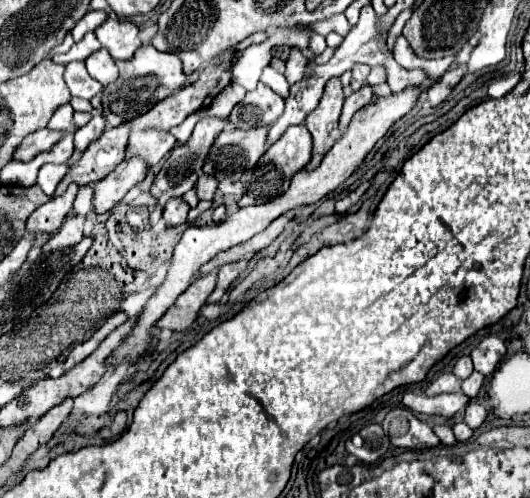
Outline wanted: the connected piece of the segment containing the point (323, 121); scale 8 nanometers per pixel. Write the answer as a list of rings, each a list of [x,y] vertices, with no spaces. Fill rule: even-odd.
[[[332,78],[324,88],[324,96],[320,104],[306,118],[306,128],[314,138],[314,148],[312,148],[312,160],[304,170],[314,170],[320,164],[322,156],[342,136],[338,130],[342,102],[344,102],[344,92],[342,92],[340,78]]]

